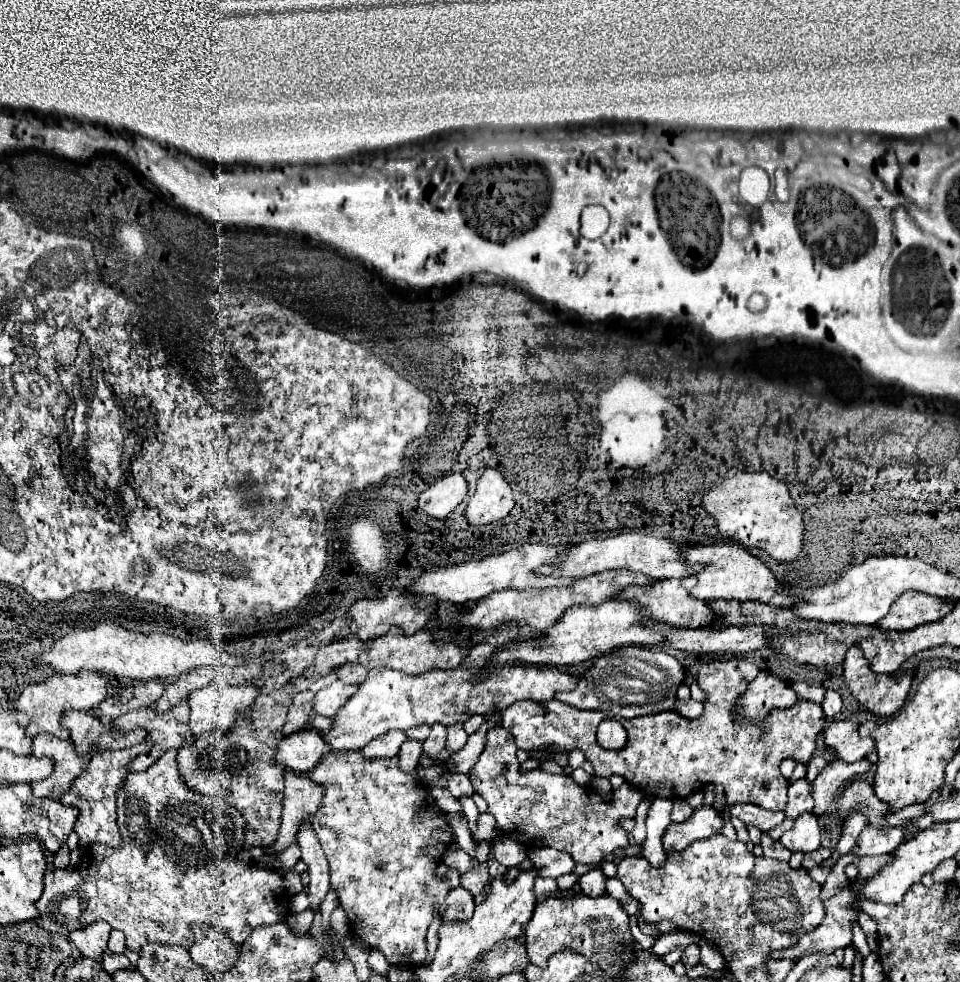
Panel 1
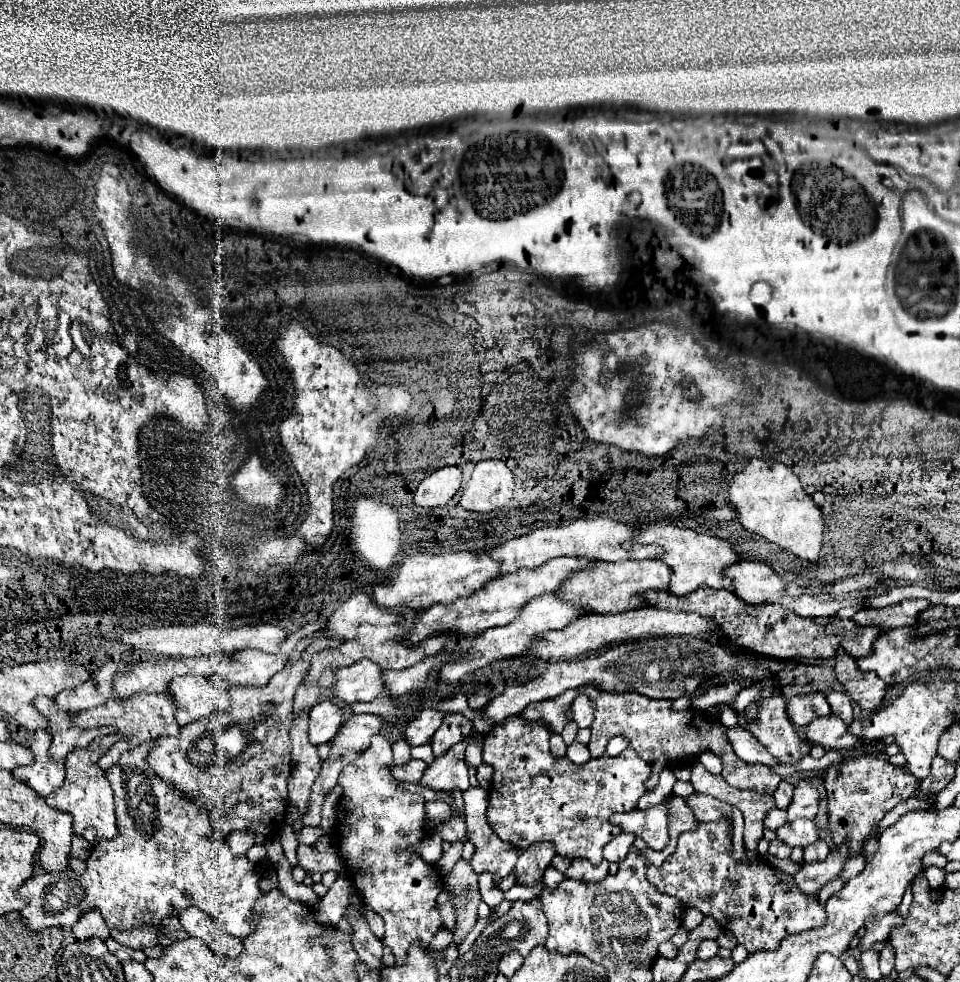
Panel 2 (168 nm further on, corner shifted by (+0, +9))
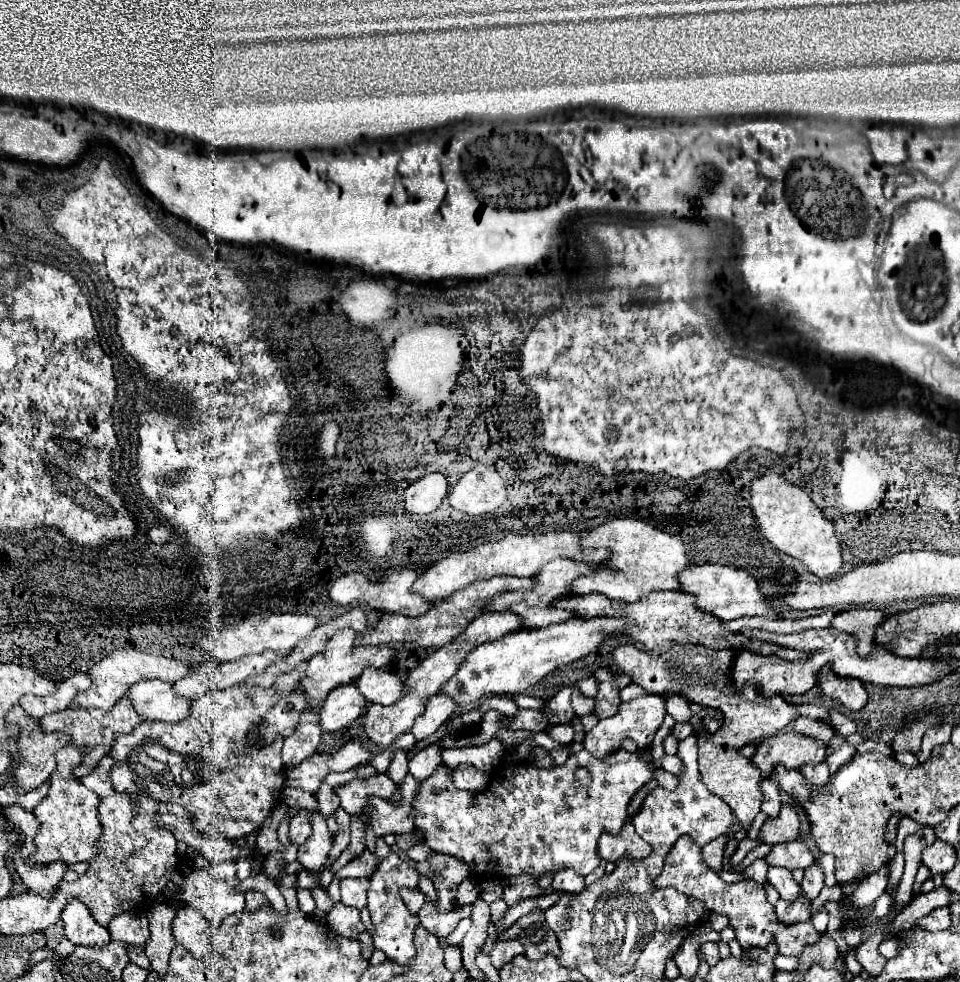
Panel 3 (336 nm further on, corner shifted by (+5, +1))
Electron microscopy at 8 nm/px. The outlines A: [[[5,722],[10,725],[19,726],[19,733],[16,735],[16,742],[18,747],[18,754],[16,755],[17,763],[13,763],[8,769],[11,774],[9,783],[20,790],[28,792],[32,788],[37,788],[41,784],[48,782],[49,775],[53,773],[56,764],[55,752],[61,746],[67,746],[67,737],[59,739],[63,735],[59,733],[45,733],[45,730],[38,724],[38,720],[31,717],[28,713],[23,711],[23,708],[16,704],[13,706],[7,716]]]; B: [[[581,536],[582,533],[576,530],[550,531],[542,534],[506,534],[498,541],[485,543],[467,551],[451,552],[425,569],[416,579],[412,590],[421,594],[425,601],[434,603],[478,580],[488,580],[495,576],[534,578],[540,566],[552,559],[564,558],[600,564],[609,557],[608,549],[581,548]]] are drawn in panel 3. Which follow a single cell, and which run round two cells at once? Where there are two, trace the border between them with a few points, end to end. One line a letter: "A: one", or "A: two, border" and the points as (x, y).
A: one
B: one

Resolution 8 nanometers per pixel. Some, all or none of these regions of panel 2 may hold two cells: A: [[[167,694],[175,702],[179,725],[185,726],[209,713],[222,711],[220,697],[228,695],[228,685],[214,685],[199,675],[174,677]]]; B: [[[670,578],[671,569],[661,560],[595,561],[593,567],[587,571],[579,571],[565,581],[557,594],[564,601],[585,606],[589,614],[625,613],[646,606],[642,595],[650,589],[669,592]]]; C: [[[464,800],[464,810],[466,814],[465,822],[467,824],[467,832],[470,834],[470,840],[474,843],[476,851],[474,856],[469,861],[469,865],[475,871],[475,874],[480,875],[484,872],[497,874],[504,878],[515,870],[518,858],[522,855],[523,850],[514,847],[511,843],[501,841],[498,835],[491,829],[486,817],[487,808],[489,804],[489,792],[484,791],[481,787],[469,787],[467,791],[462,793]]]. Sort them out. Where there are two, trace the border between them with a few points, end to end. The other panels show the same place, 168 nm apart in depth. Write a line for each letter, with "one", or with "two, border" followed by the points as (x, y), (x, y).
A: one
B: one
C: one

